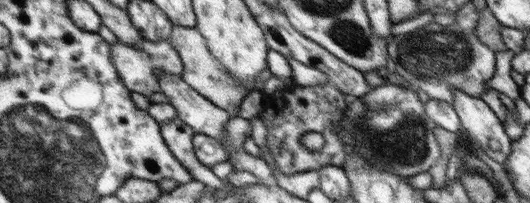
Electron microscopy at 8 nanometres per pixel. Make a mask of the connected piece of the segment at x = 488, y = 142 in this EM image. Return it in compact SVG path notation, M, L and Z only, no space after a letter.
M453 88L453 107L459 116L462 128L468 132L471 140L480 150L499 162L505 168L505 162L511 151L511 138L506 134L503 122L479 98Z

